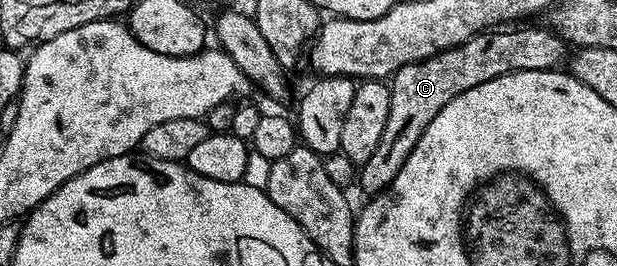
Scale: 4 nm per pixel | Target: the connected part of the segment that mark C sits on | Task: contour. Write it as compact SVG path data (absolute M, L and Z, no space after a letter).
M522 25L479 31L477 35L452 49L444 49L432 57L421 59L419 63L409 63L394 72L389 84L390 108L388 125L384 125L384 137L380 137L376 153L372 153L372 157L361 164L356 175L357 186L362 186L367 191L367 196L377 196L389 188L396 173L400 173L404 161L408 161L408 153L412 153L416 141L420 141L424 129L432 125L432 117L436 117L436 113L440 113L440 109L444 109L448 101L460 97L460 93L476 85L484 85L484 81L492 81L508 73L552 71L567 62L568 44L555 31L551 31L549 26L518 26Z

